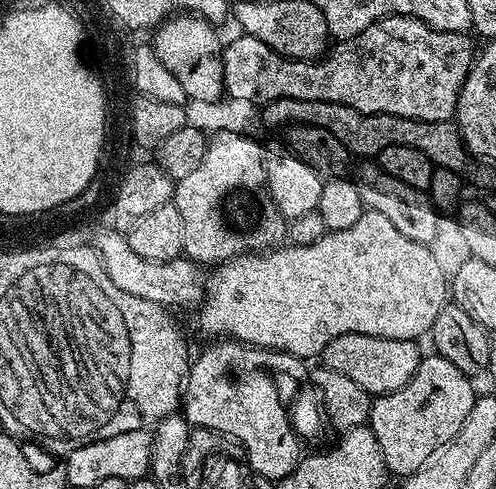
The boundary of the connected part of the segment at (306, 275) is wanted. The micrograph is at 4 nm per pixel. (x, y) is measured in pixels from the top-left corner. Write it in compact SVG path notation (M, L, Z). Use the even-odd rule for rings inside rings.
M368 210L355 226L328 231L319 242L250 250L220 261L213 270L213 277L207 280L205 299L196 309L197 324L213 336L209 338L228 338L302 358L320 357L327 342L335 342L343 334L420 341L424 332L432 333L435 318L439 318L439 310L447 303L447 277L435 262L430 245L411 242L383 214Z

